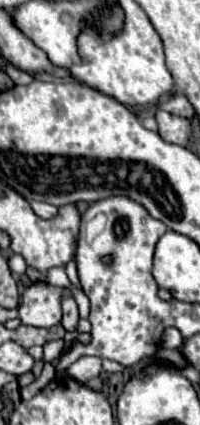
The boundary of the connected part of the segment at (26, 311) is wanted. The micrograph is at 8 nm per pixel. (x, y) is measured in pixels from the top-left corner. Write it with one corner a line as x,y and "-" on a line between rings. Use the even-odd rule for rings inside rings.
46,282
30,284
22,292
20,306
18,306
18,318
24,326
34,326
34,328
58,326
62,322
62,300
64,298
72,298
70,288
50,286

